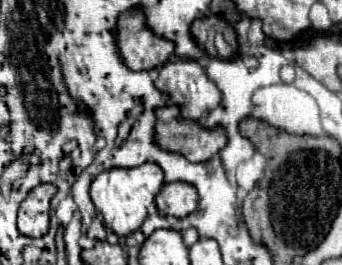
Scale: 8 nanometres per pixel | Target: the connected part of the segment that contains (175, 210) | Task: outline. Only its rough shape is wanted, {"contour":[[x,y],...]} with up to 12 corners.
{"contour":[[173,181],[155,197],[165,215],[187,217],[199,195],[191,183]]}

